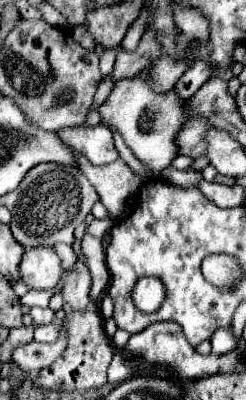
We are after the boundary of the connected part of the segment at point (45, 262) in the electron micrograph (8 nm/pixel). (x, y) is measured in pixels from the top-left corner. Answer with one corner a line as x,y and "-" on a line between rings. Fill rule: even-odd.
40,246
24,252
20,262
22,280
34,290
54,290
64,276
64,268
54,248

